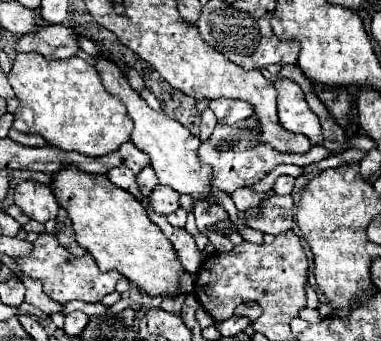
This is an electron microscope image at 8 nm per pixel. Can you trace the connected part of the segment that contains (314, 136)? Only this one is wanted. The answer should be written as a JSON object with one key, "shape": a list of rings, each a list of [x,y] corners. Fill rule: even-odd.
{"shape":[[[281,78],[275,80],[275,88],[277,88],[277,116],[281,128],[295,134],[305,134],[311,144],[323,144],[319,118],[309,110],[305,94],[299,88],[299,84]]]}

